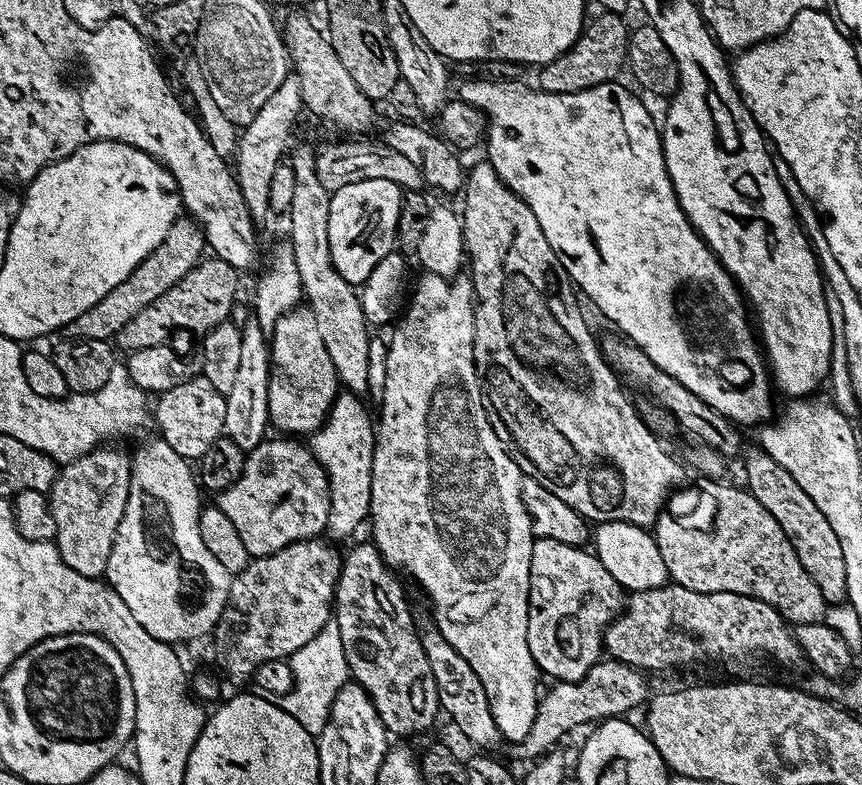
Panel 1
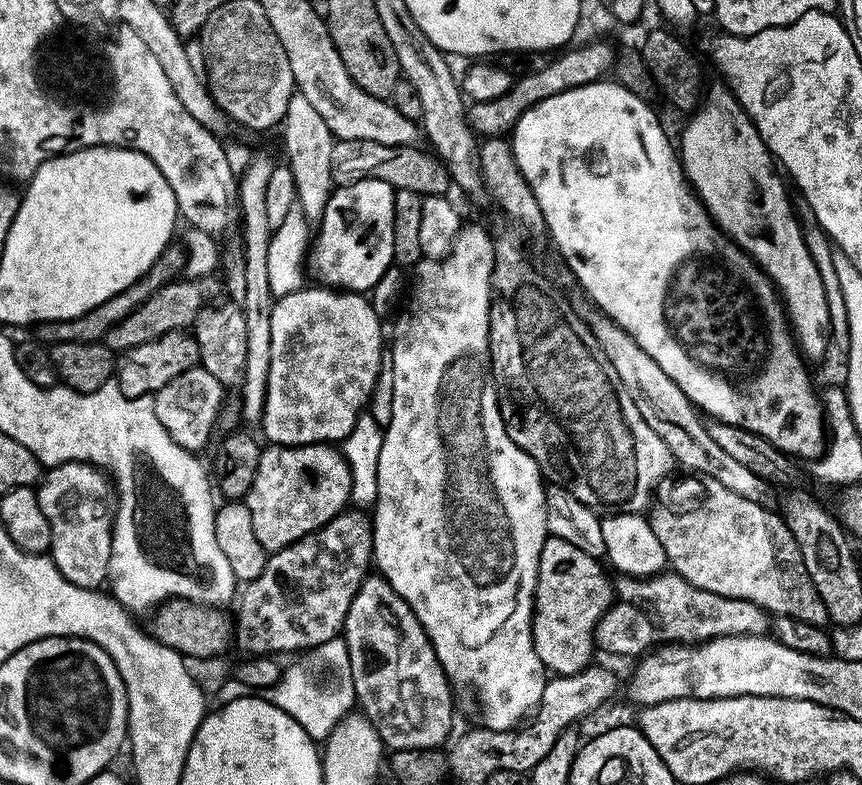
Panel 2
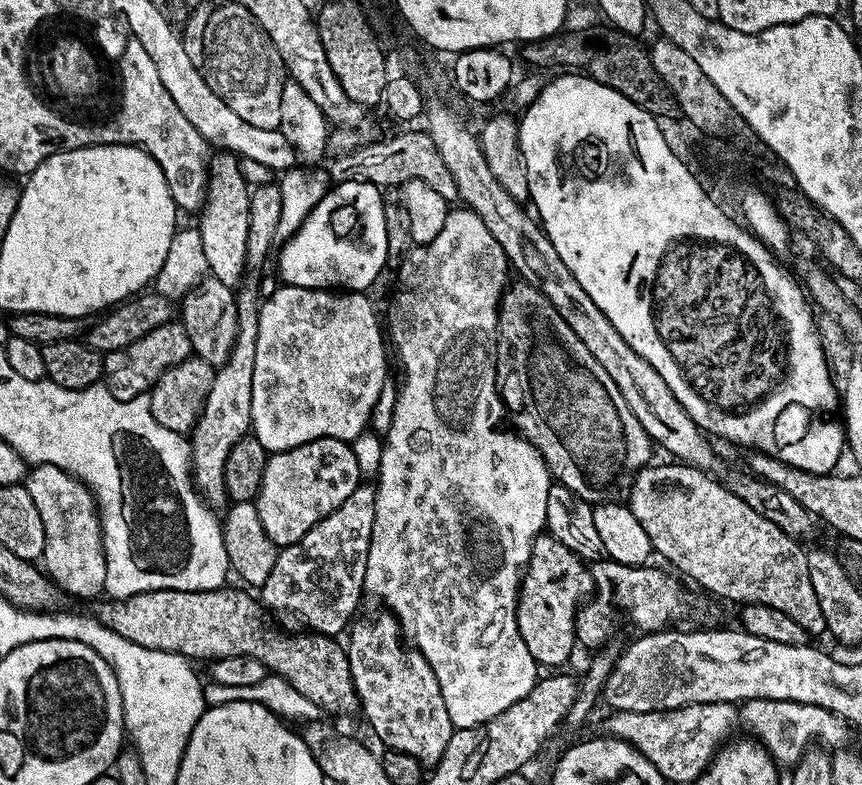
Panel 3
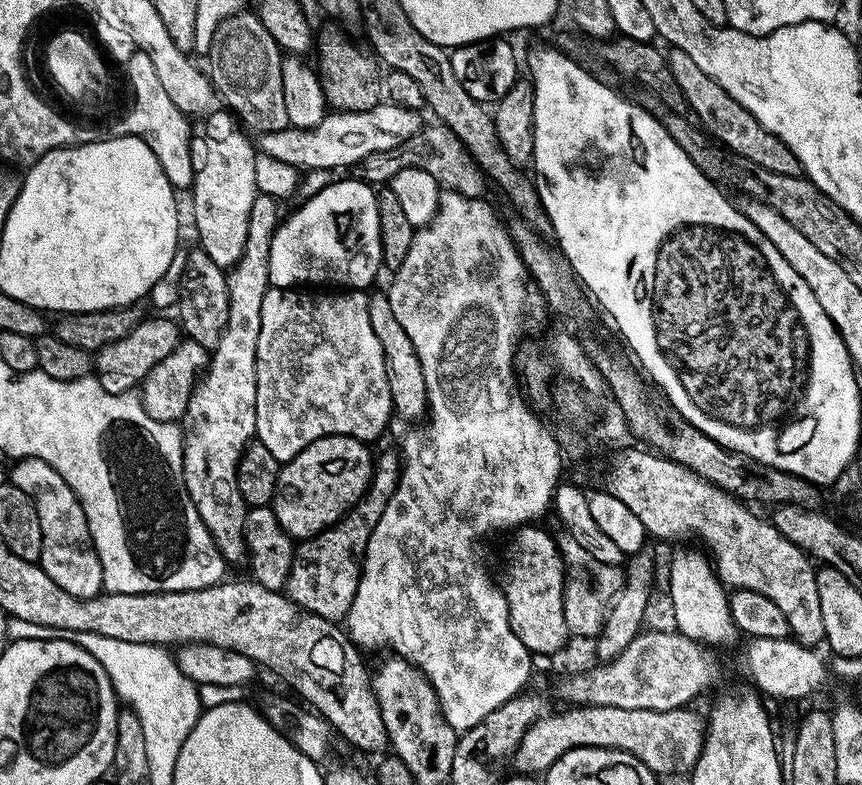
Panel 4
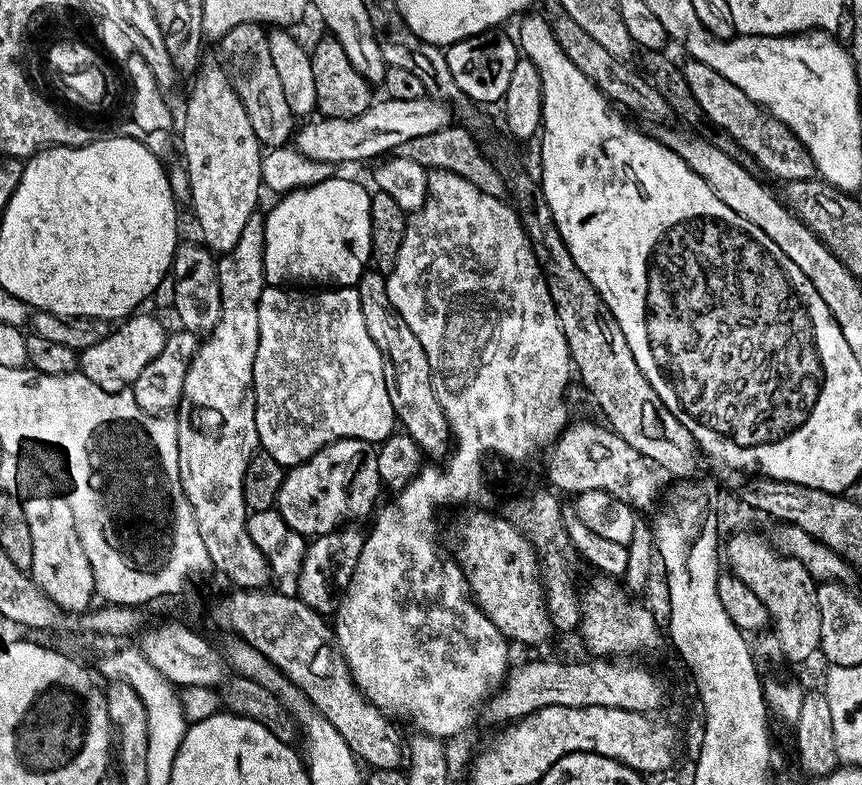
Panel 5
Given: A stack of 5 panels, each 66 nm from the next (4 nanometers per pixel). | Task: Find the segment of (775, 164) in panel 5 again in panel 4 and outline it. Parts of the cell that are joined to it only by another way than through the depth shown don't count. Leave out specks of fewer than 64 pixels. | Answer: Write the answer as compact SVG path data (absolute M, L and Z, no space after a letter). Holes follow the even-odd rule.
M672 48L667 53L667 58L670 74L674 74L674 82L678 82L678 90L682 90L691 115L696 115L701 126L714 139L720 140L716 142L776 174L801 175L800 163L798 158L794 158L792 151L781 140L774 138L774 134L766 131L742 105L734 102L734 98L730 98L730 94L726 94L726 90L722 90L722 86L718 86L714 78L702 74L702 69L689 56L682 54L682 50Z

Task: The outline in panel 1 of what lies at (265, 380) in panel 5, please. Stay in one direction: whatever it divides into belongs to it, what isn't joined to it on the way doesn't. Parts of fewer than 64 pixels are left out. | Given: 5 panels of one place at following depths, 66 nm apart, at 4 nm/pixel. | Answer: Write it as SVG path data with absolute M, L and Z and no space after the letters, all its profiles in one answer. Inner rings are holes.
M297 306L285 316L280 317L275 328L270 332L270 364L272 377L268 383L268 418L273 429L281 428L281 433L291 434L296 438L304 438L315 434L324 427L336 397L341 391L342 383L336 374L334 362L323 344L322 333L315 314L308 306Z

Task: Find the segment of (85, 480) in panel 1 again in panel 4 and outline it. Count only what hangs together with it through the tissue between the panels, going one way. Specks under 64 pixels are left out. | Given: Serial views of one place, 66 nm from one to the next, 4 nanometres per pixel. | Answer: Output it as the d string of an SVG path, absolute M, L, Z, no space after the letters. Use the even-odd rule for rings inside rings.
M25 456L17 461L12 468L10 482L25 492L36 507L38 522L42 526L40 567L50 574L50 578L54 578L54 582L58 582L58 586L62 586L62 590L66 590L66 594L74 594L83 600L100 595L104 587L100 559L96 547L92 545L80 499L74 490L70 490L63 471L33 456Z

